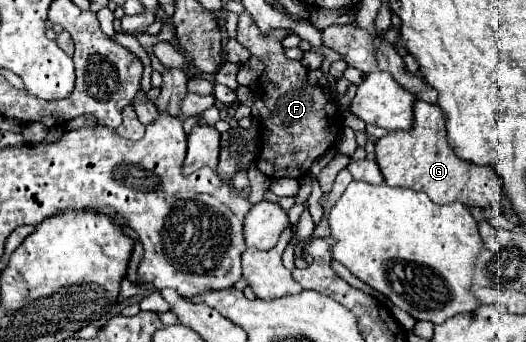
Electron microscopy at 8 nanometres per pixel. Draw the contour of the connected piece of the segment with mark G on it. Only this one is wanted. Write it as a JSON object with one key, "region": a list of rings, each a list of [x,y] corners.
{"region":[[[417,101],[415,127],[411,131],[391,131],[389,135],[381,137],[375,153],[387,185],[423,191],[437,205],[459,201],[467,207],[497,207],[503,197],[501,183],[493,167],[467,163],[453,153],[445,135],[445,117],[437,105]]]}

